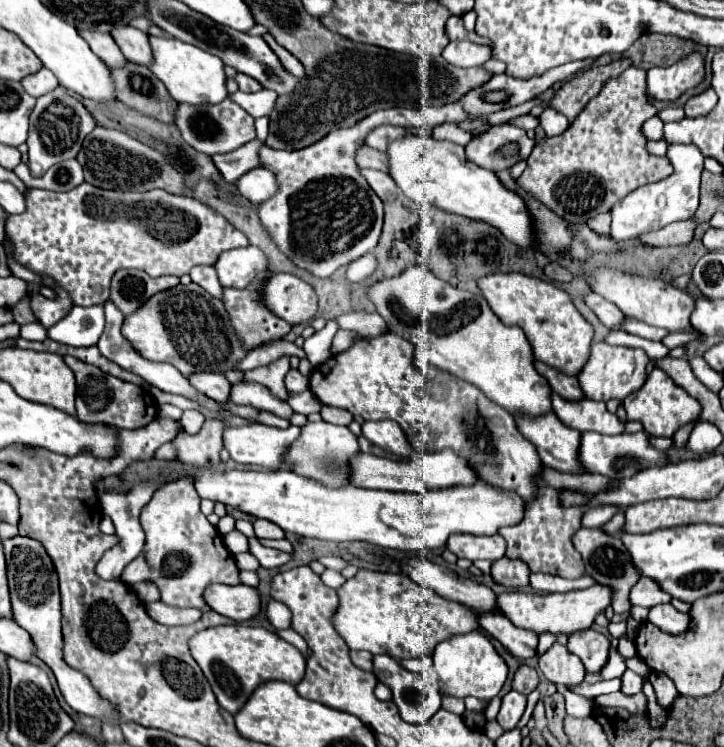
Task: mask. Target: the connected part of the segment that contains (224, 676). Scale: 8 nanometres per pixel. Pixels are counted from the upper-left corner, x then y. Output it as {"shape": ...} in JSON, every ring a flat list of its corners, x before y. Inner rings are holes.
{"shape":[[227,624,227,626,205,628,189,640,189,650,195,662,199,664,199,668,203,670,205,678,209,680,217,696,217,702,229,714,241,710,259,684,267,680,283,680,295,686,305,676,303,654,295,646,279,638,275,632,269,632,261,626]]}

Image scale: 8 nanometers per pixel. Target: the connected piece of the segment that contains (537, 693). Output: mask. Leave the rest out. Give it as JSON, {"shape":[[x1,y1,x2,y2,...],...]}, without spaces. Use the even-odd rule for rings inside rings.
{"shape":[[538,687,536,690,534,690,533,692,531,692,531,694,528,695,527,697,527,706,525,709,525,712,521,718,521,720,519,721,517,728,518,729,522,729,524,726,527,725,530,717,533,714,534,711,534,707,538,701,538,699,541,696,541,689]]}

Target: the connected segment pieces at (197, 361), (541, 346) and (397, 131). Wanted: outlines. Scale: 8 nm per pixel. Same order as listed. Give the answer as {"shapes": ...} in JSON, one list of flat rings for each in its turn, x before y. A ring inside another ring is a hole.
{"shapes":[[[193,282,151,296,135,314,125,318,121,334,143,358,173,364,183,376,193,372,227,372,247,354,231,330,223,302]],[[521,272,489,274,477,280,481,294,485,296,491,310,509,326,523,328,533,356,541,362,555,366,557,370,577,376,583,364,589,360,589,346,593,338,591,324,577,312,569,294,551,282,533,278]],[[383,124,383,126,377,126,375,130,371,130,365,138,365,144,371,146,371,148,377,148,381,152,387,150,387,144,395,138,401,138,409,134,405,128,399,128,399,126,391,126,391,124]]]}

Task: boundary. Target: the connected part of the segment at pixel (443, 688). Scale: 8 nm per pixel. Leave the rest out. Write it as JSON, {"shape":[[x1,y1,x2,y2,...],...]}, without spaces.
{"shape":[[479,630,453,636,451,640,441,642,433,652,433,662,435,662,435,672,439,678,439,694,461,698,461,700,467,696,475,696,481,700,495,698,499,690,503,688,507,680,507,672,509,672,505,660,497,654,493,644]]}

